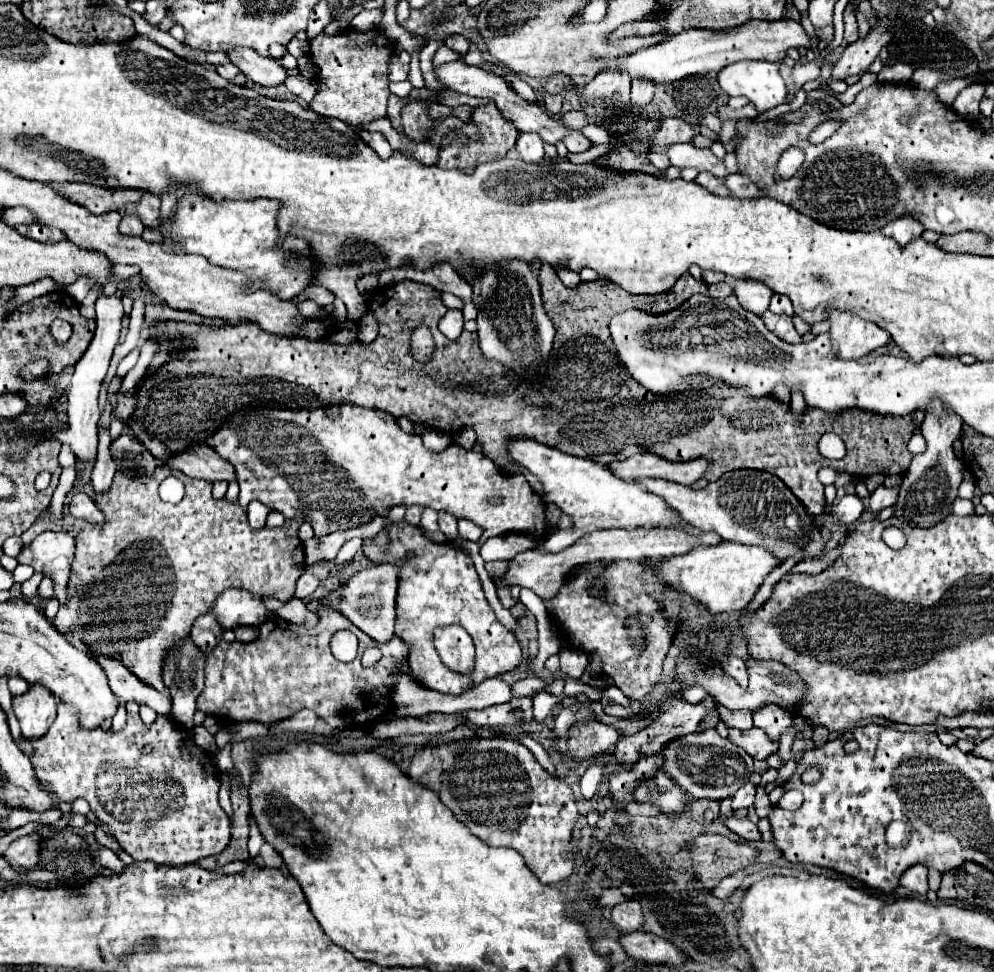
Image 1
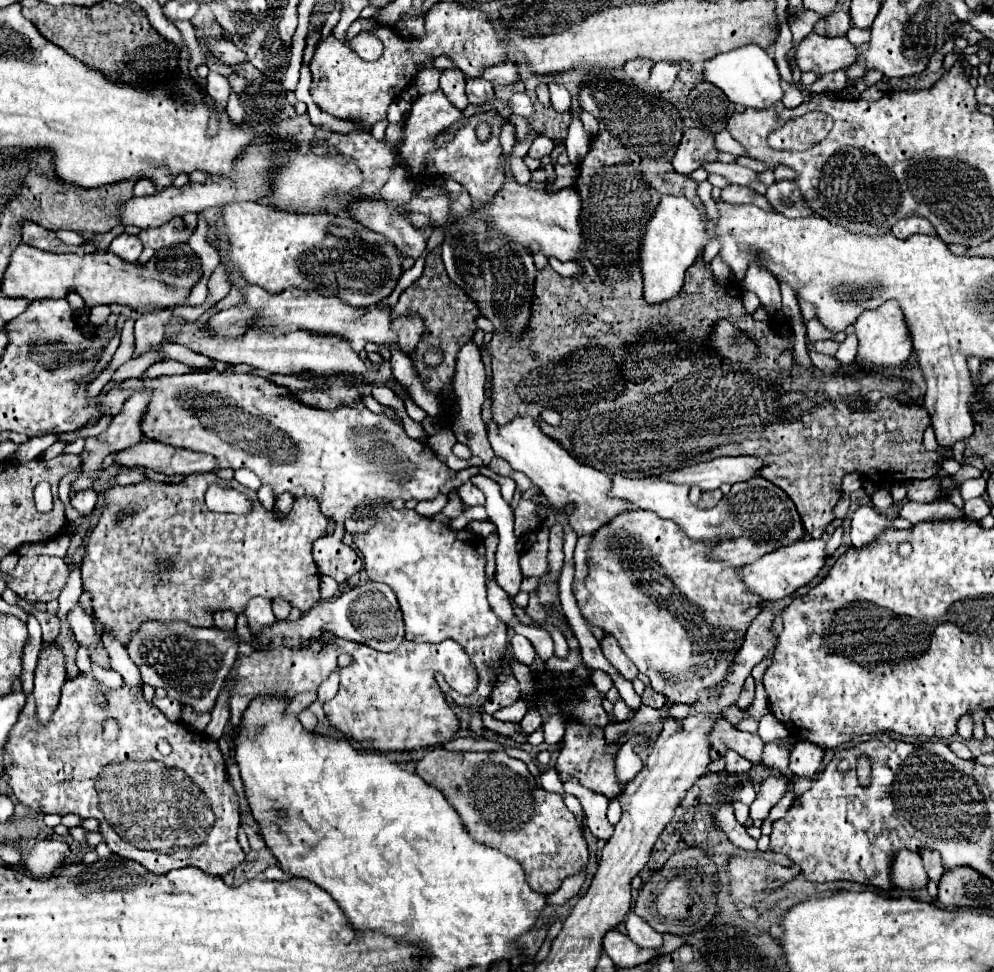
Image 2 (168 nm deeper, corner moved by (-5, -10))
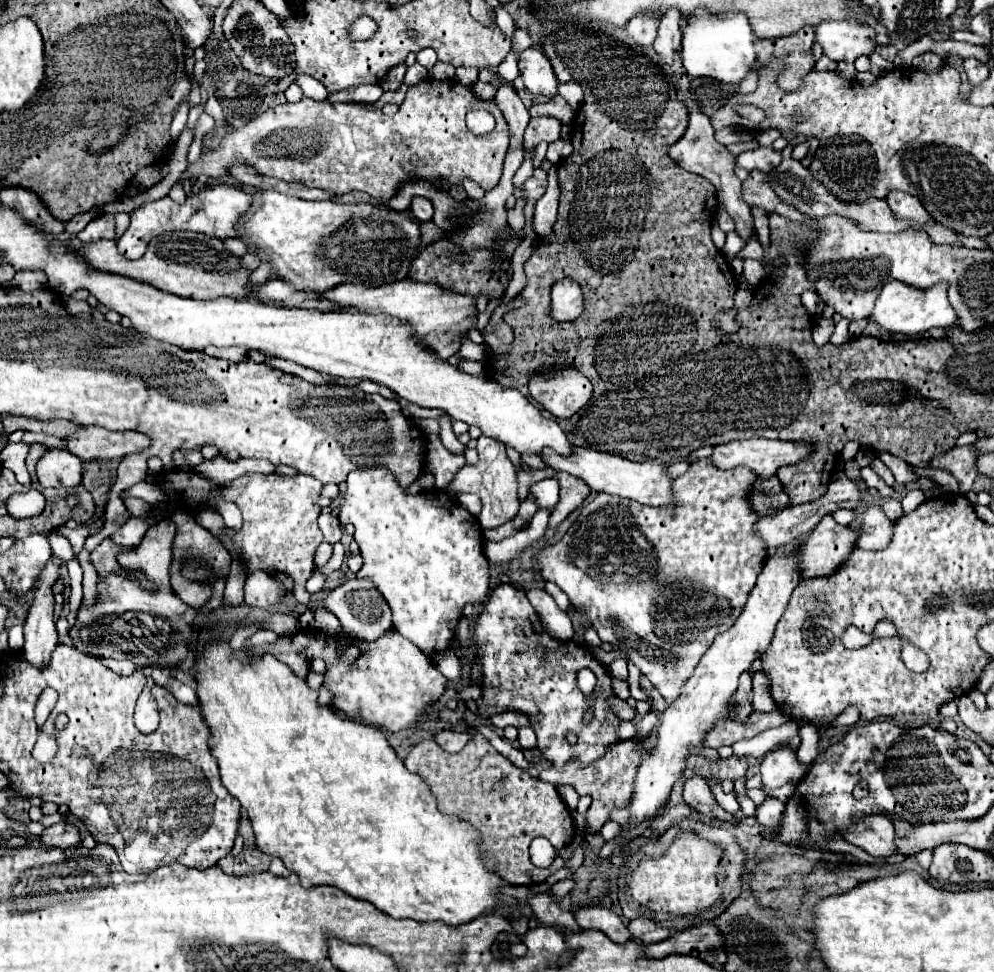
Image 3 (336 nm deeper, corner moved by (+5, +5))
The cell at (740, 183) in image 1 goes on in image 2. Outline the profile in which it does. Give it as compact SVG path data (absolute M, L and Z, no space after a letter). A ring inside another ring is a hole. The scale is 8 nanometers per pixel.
M792 180L774 182L764 196L766 196L766 200L772 204L774 210L778 210L780 214L784 214L784 216L788 216L788 218L812 216L812 210L810 210L808 204L802 200L800 190L796 188L796 184L792 184Z

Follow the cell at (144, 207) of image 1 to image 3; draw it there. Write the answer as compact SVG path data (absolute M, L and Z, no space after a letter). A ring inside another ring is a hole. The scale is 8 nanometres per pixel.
M218 183L198 193L190 193L184 203L174 203L170 197L162 197L132 211L130 215L132 223L128 231L120 237L118 249L124 257L138 259L146 253L146 247L152 237L158 237L160 233L168 231L196 231L218 239L230 239L236 237L236 223L250 209L250 205L252 205L252 195L232 183Z

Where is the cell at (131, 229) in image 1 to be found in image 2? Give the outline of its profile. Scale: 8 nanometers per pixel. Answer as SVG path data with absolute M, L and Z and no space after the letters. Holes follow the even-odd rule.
M120 234L118 238L112 240L108 252L124 258L124 260L130 262L130 264L136 264L138 258L140 258L140 254L142 254L142 244L140 244L140 240L138 240L136 236Z

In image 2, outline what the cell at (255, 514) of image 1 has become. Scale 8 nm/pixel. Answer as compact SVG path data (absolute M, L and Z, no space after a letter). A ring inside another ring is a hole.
M262 486L260 490L258 490L258 500L260 500L260 504L266 508L266 510L274 510L274 494L272 494L272 488L270 486Z

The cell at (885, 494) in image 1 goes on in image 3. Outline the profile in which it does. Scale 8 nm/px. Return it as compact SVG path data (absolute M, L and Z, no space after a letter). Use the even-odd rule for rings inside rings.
M964 445L954 447L946 455L936 455L932 459L934 469L946 469L960 481L960 493L966 495L972 489L974 477L976 477L976 447Z

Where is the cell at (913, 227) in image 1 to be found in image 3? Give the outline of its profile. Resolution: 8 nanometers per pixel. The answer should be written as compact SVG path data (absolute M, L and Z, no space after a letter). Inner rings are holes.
M894 191L890 195L886 195L886 201L890 205L890 209L894 211L894 215L898 219L910 219L910 221L916 221L916 223L926 223L930 221L930 215L928 211L922 207L922 203L910 195L910 193L904 193L904 191Z

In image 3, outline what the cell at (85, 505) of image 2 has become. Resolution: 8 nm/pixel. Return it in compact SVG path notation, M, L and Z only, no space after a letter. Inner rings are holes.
M46 449L36 465L36 475L42 487L76 487L82 481L82 459L66 449Z

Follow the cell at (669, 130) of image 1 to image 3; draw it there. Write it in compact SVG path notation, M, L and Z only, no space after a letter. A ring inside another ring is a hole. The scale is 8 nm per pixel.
M692 113L690 115L690 123L688 129L684 133L684 137L674 143L670 147L670 157L674 157L674 161L684 167L690 169L690 173L696 173L700 177L704 177L706 181L710 181L716 191L718 191L718 201L726 207L726 211L734 217L736 221L736 233L744 239L750 241L752 239L752 229L754 229L754 221L752 221L752 213L750 213L750 205L746 205L746 201L742 201L742 183L740 179L734 175L734 157L724 145L720 145L714 139L714 129L710 125L710 119L704 113Z

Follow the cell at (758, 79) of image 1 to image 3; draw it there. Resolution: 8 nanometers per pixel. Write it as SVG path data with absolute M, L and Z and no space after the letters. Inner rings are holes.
M704 7L680 23L682 61L690 77L712 77L722 83L740 83L756 61L754 33L746 13L712 13Z

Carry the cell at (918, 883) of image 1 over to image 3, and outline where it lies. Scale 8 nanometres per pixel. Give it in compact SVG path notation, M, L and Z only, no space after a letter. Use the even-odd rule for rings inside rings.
M874 815L874 817L862 817L862 821L856 821L846 829L846 841L852 845L858 845L866 853L874 857L888 857L896 853L894 847L894 825L892 819L886 815Z

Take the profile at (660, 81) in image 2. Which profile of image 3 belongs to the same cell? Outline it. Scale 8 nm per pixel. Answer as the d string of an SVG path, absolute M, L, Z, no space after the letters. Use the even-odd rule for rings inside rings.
M668 9L666 15L662 17L660 29L658 29L658 37L654 41L654 49L656 53L670 65L674 61L674 53L680 47L680 11L678 9Z

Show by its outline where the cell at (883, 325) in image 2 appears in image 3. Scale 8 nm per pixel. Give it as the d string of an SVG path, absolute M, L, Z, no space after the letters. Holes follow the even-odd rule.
M890 281L880 291L880 295L876 299L876 309L870 319L876 321L886 331L902 333L908 337L920 337L932 327L952 327L956 323L958 315L954 313L954 307L948 301L946 283L938 283L928 289L916 289L902 281Z

